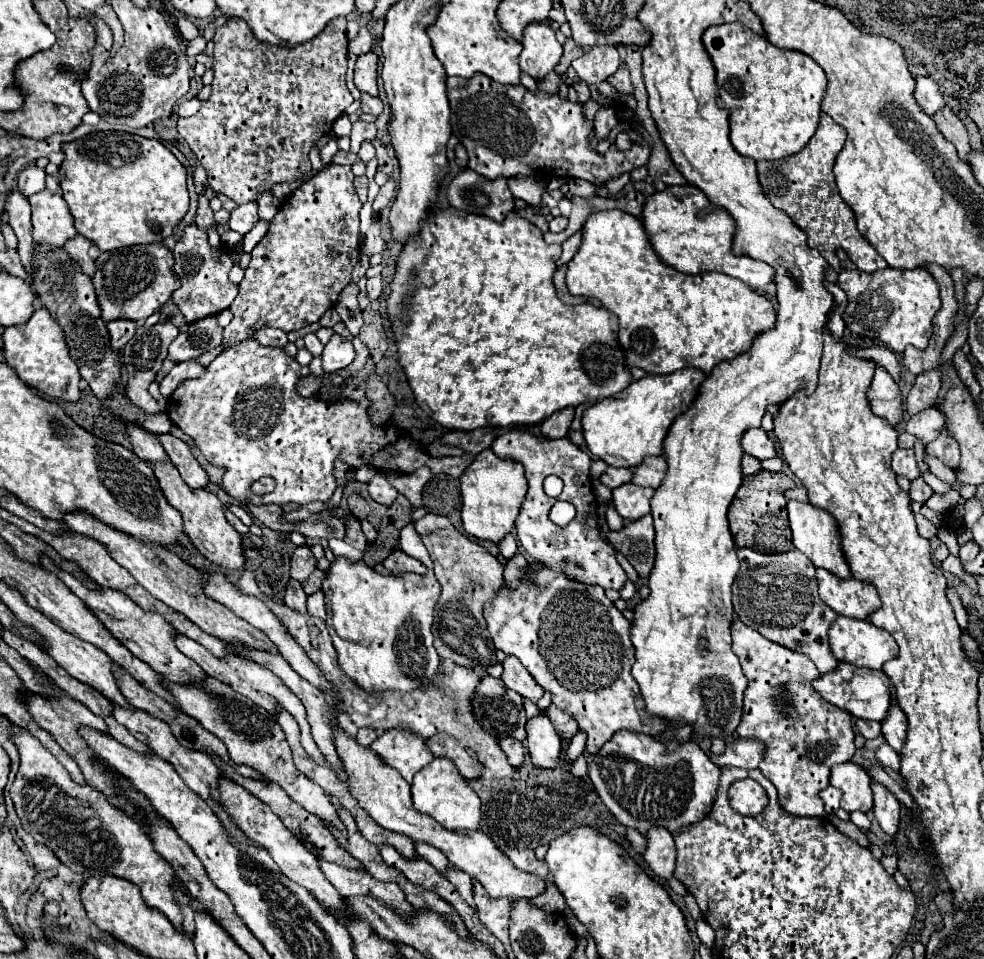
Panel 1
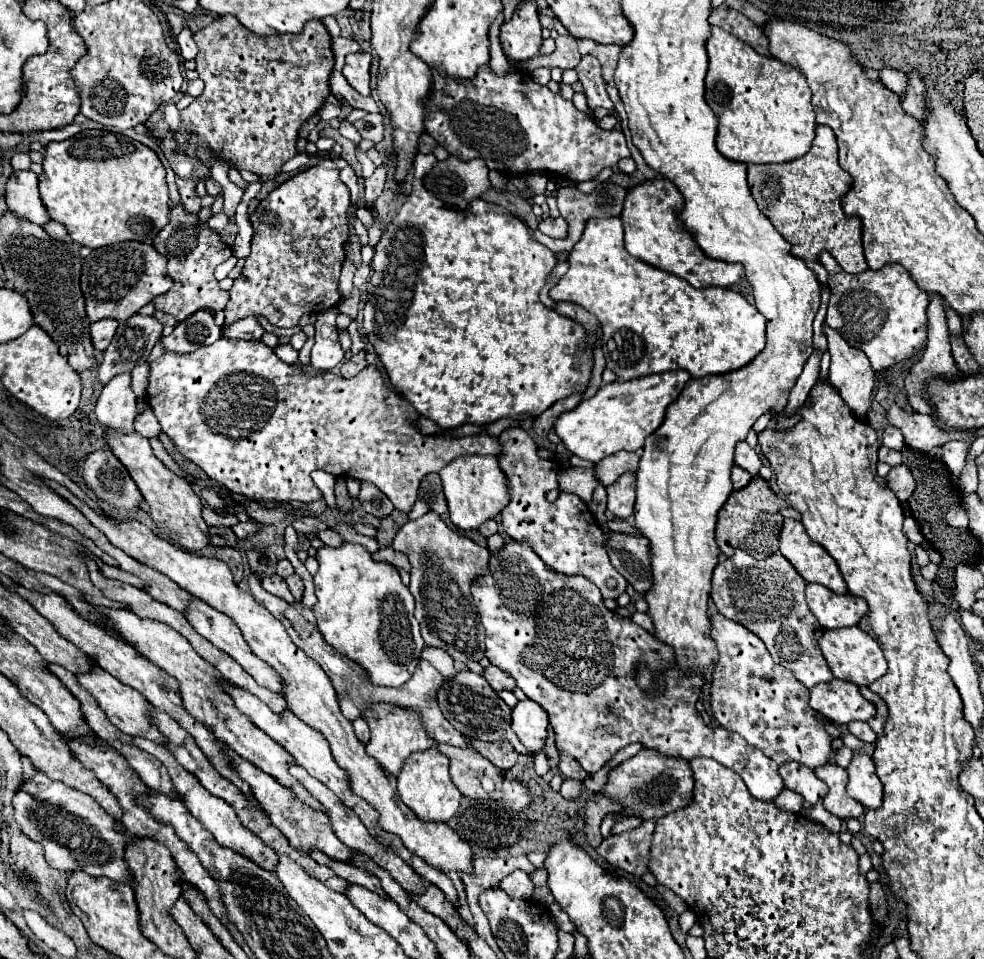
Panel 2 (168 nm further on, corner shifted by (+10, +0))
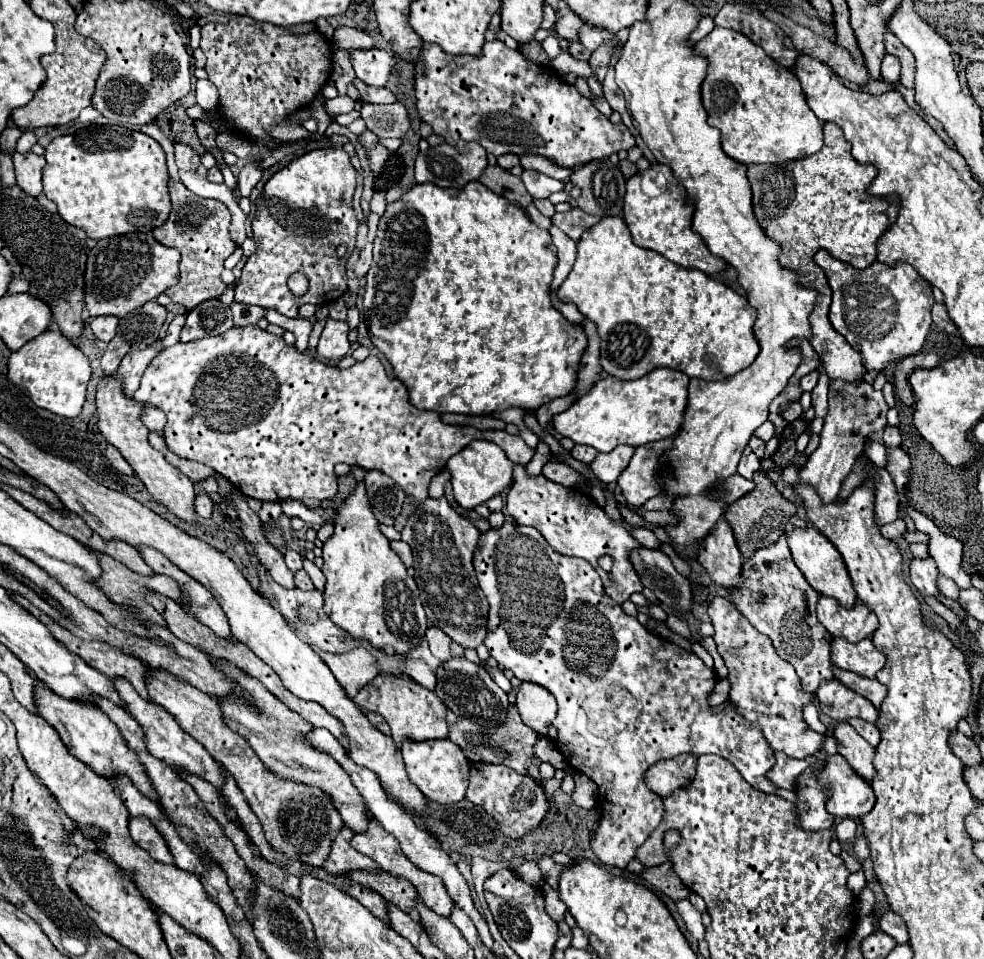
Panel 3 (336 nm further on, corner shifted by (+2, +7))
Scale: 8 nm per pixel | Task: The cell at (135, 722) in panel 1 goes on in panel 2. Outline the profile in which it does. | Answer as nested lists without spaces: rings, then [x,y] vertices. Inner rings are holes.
[[[134,738],[134,742],[136,742],[136,746],[140,746],[142,750],[146,750],[148,754],[152,754],[154,758],[158,758],[158,760],[168,768],[170,780],[172,780],[174,788],[184,796],[186,808],[194,814],[194,818],[196,818],[208,832],[214,834],[214,838],[216,838],[216,842],[218,842],[220,846],[226,846],[226,848],[238,852],[240,856],[246,856],[248,860],[254,860],[254,864],[266,868],[268,872],[272,872],[272,870],[278,866],[278,856],[276,856],[262,840],[258,840],[258,836],[254,836],[248,828],[244,828],[244,826],[240,824],[240,820],[238,820],[234,808],[230,808],[224,800],[212,796],[206,788],[202,788],[202,784],[196,780],[196,776],[190,774],[188,770],[184,770],[184,768],[176,762],[176,758],[174,758],[166,748],[158,746],[158,744],[150,742],[150,740],[142,740],[142,738]]]

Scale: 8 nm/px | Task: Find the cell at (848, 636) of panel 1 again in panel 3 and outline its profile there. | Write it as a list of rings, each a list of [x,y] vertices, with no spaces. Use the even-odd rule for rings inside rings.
[[[836,637],[832,641],[832,663],[864,677],[876,677],[876,673],[884,669],[886,657],[874,647],[870,639],[850,643],[844,641],[844,637]]]

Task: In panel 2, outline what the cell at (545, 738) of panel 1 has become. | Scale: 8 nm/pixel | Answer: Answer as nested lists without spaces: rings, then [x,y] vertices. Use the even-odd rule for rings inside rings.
[[[520,700],[512,708],[512,728],[518,734],[520,742],[532,752],[540,752],[544,748],[546,736],[548,736],[548,716],[546,710],[542,710],[532,700]]]

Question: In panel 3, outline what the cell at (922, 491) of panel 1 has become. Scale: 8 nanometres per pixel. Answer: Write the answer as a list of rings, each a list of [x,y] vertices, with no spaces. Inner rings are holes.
[[[888,449],[886,471],[892,475],[896,489],[904,491],[910,475],[910,457],[902,449]]]

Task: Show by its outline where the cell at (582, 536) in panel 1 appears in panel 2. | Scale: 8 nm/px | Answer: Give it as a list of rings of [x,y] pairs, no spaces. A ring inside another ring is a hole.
[[[508,428],[500,434],[500,444],[504,448],[504,454],[498,458],[500,468],[506,474],[508,490],[510,490],[510,502],[500,514],[500,522],[504,532],[516,540],[516,542],[528,542],[534,552],[556,572],[562,574],[582,574],[588,580],[592,580],[600,592],[602,598],[616,600],[628,586],[622,574],[614,570],[610,564],[608,552],[606,552],[606,536],[602,528],[598,526],[596,518],[588,512],[586,504],[574,496],[560,492],[556,502],[548,502],[546,494],[554,488],[558,488],[558,474],[556,464],[552,460],[538,458],[538,450],[534,440],[528,436],[522,428]],[[606,578],[616,578],[618,586],[614,590],[606,588]]]

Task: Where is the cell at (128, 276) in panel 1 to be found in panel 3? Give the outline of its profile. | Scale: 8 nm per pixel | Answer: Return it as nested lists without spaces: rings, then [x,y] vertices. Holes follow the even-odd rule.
[[[126,233],[96,241],[86,265],[86,309],[90,317],[114,315],[126,317],[146,301],[156,299],[180,279],[180,253],[164,247],[150,233]]]

